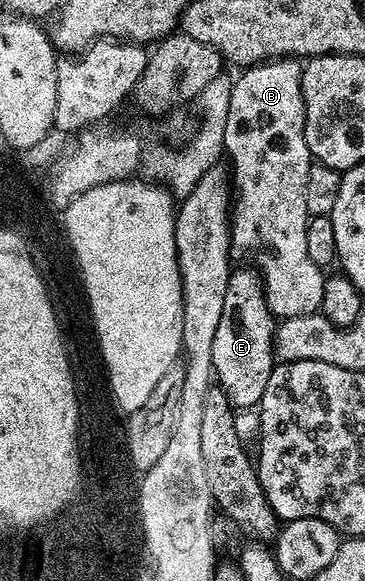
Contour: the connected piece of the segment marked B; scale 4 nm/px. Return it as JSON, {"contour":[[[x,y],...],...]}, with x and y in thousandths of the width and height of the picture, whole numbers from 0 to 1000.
{"contour":[[[740,102],[710,112],[679,114],[668,120],[671,126],[660,134],[638,139],[638,155],[633,157],[633,184],[622,191],[622,219],[616,220],[616,250],[638,250],[638,256],[671,256],[671,263],[649,263],[649,270],[671,270],[671,291],[715,291],[715,284],[682,284],[682,277],[704,277],[704,270],[715,270],[715,263],[704,263],[704,243],[726,243],[726,250],[737,250],[737,256],[748,256],[748,250],[759,250],[759,256],[770,256],[770,353],[748,353],[748,346],[715,346],[715,353],[655,353],[644,346],[633,353],[633,379],[627,382],[627,432],[641,444],[649,442],[666,449],[660,453],[682,453],[671,449],[696,449],[701,461],[710,465],[723,482],[723,499],[729,520],[751,547],[778,549],[786,546],[816,546],[819,542],[841,542],[877,534],[879,516],[885,515],[888,487],[893,472],[885,468],[882,458],[866,456],[852,448],[852,439],[841,439],[841,391],[836,382],[847,379],[849,370],[841,360],[841,305],[844,296],[860,281],[858,269],[847,265],[841,253],[841,239],[836,238],[836,179],[830,177],[830,157],[825,155],[825,120],[827,107],[814,102]]]}

